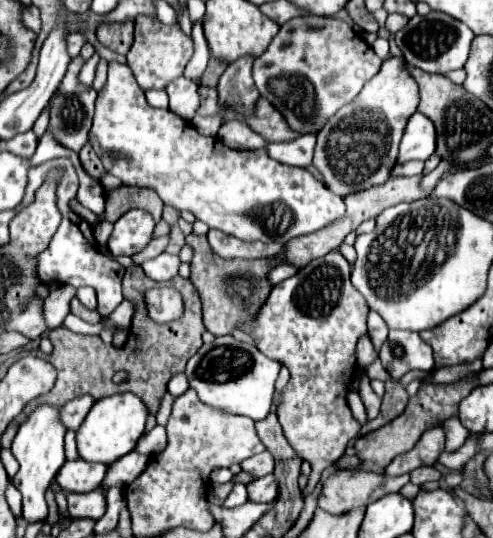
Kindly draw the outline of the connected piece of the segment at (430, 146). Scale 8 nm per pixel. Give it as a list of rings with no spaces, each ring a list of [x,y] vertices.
[[[414,113],[406,125],[404,137],[400,141],[398,161],[406,163],[412,159],[426,161],[436,151],[436,129],[434,123],[422,115]]]

